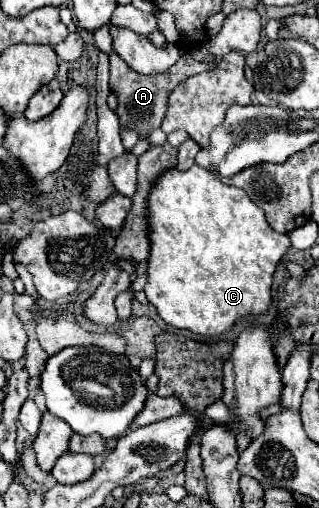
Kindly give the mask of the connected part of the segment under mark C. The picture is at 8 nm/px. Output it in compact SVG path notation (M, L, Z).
M193 165L187 171L165 171L149 193L149 281L145 293L161 319L197 335L221 335L245 315L263 315L269 311L273 295L273 275L279 261L289 251L291 241L285 233L275 233L263 209L259 209L239 187L221 183L211 171Z

